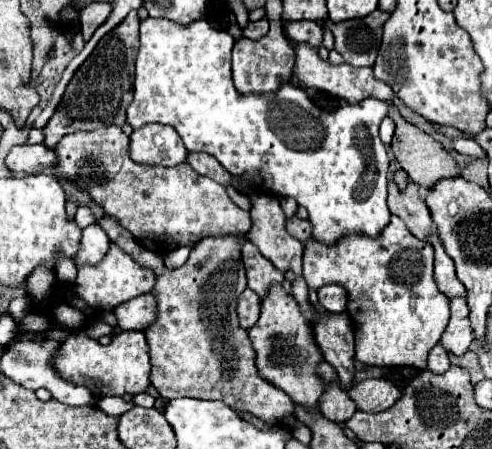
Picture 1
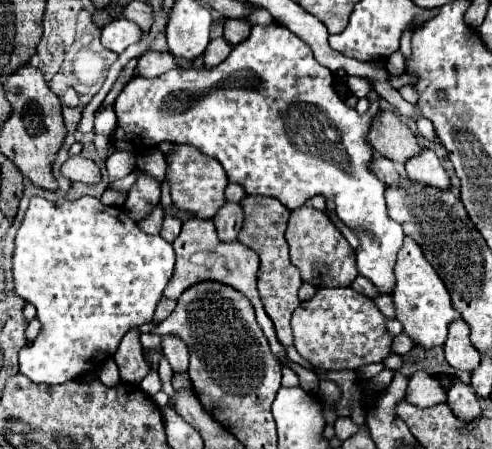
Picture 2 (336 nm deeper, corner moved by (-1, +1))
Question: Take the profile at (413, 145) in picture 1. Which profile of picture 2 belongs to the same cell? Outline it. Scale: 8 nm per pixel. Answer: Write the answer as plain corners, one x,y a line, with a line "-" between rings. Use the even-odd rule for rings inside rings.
379,112
367,134
369,144
385,158
405,164
411,156
421,152
421,144
409,126
391,112

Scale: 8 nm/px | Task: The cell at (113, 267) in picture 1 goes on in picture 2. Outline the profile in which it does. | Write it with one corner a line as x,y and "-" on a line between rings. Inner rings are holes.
31,196
29,200
29,208
25,212
23,224
15,234
15,250
11,256
13,262
13,292
15,296
23,298
25,302
33,304
37,310
37,320
41,322
41,330
37,334
37,338
33,342
27,342
27,346
23,346
19,350
19,372
23,376
27,376
29,380
33,380
35,384
63,384
67,380
75,380
79,376
85,376
83,372
95,372
99,370
99,366
115,354
121,338
125,336
125,332
129,332
131,328
151,322
153,320
153,312
157,302
161,300
161,292
167,286
167,280
173,274
173,264
175,264
175,252
173,246
169,242
165,242
161,236
149,236
145,232
139,230
139,226
135,222
131,222
131,218
127,216
127,212
121,206
105,206
101,204
97,198
93,196
81,196
77,200
63,200
59,204
49,202
43,196

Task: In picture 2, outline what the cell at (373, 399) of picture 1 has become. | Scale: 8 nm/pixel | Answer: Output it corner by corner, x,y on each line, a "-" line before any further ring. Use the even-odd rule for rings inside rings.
415,372
409,378
405,400
417,408
429,408
439,402
445,402
447,394
433,376
429,376
427,372

